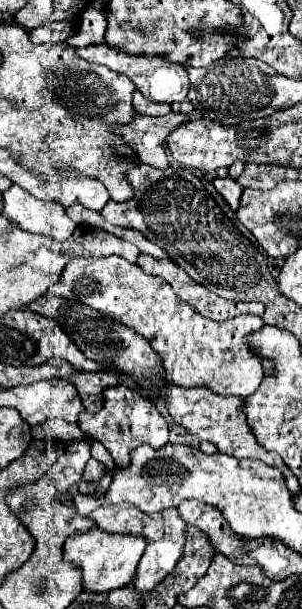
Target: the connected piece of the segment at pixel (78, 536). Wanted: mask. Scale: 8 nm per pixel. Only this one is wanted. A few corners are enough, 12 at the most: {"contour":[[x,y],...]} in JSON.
{"contour":[[97,527],[65,541],[63,559],[83,591],[131,583],[145,551],[139,535]]}

